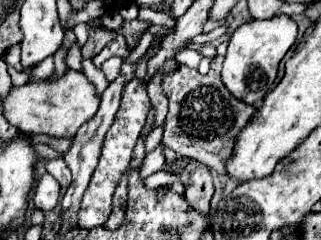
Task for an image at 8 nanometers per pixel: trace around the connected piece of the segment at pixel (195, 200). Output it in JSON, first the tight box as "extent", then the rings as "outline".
{"extent":[168,157,214,215],"outline":[[[178,157],[176,163],[172,163],[168,169],[180,177],[180,183],[184,185],[184,197],[192,203],[192,207],[208,215],[210,197],[214,193],[210,169],[204,163],[188,157]]]}

